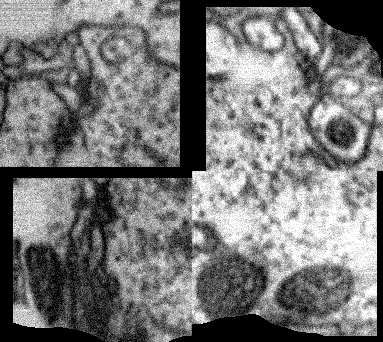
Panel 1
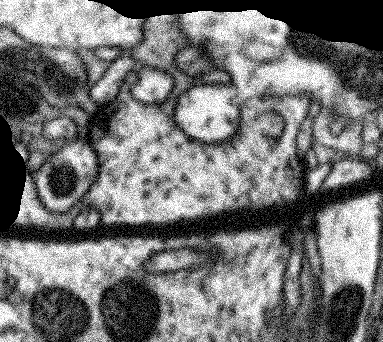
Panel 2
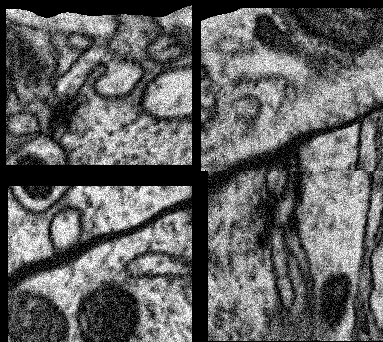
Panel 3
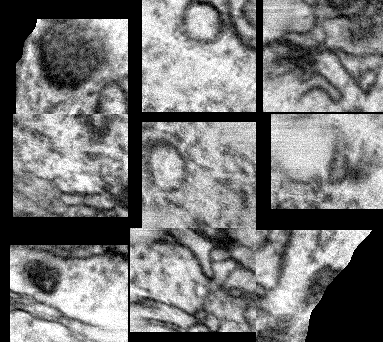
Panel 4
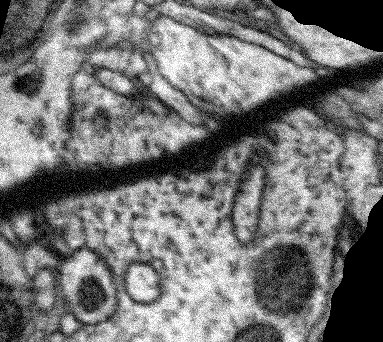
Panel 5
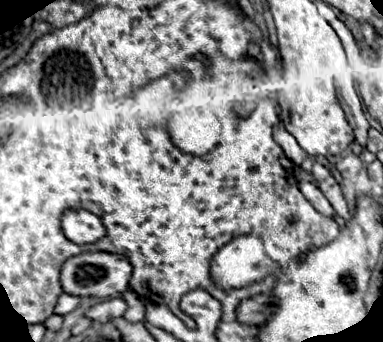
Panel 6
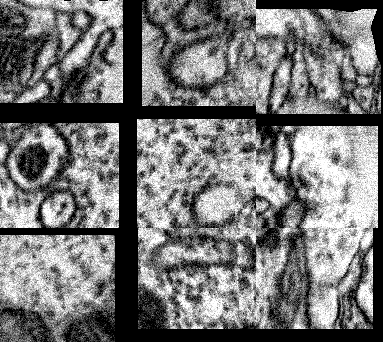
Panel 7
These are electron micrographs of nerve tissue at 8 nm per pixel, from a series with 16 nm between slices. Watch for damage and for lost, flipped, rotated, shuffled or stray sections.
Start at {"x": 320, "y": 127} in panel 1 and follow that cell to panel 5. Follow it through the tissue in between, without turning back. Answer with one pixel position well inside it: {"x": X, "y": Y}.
{"x": 90, "y": 288}

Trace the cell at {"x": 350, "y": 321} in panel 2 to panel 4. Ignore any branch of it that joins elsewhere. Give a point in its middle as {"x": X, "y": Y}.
{"x": 118, "y": 294}

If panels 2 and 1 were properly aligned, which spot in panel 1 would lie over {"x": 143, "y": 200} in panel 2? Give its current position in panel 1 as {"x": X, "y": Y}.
{"x": 262, "y": 143}

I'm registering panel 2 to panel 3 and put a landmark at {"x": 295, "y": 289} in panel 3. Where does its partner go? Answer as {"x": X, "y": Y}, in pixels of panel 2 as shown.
{"x": 303, "y": 295}

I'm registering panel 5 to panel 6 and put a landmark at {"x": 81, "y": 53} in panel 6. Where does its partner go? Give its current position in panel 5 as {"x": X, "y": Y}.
{"x": 304, "y": 256}

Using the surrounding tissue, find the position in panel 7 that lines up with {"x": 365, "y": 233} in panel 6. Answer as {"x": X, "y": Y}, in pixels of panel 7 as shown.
{"x": 304, "y": 26}

